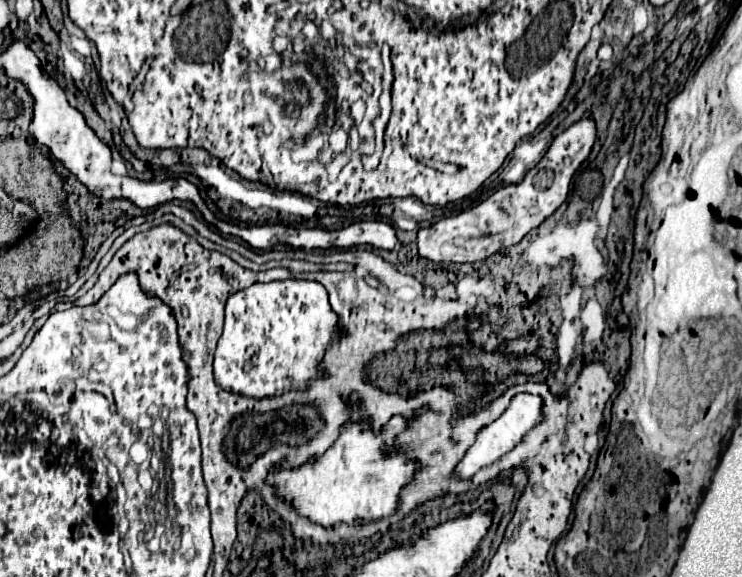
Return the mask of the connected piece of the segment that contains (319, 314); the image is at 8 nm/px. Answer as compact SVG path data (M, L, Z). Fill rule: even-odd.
M287 279L251 285L249 289L231 295L227 301L225 329L215 351L215 379L219 381L219 385L227 385L227 389L233 389L235 393L245 393L249 397L274 397L289 389L307 387L309 381L319 375L317 367L323 355L323 347L327 347L331 337L335 337L337 333L335 321L337 317L335 313L331 313L327 291L319 283Z

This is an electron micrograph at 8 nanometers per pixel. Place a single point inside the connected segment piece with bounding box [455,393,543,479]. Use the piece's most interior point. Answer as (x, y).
(502, 435)

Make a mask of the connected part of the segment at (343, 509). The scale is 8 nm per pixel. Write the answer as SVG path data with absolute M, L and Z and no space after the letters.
M393 417L387 425L387 431L379 437L373 433L365 433L363 425L349 425L341 429L341 437L337 443L311 465L303 465L291 471L273 471L269 475L269 483L273 483L281 497L291 499L293 507L309 517L311 521L331 527L339 521L355 523L357 517L363 519L383 519L397 509L397 495L401 487L413 477L417 471L415 461L407 461L405 455L383 455L379 453L381 443L393 443L395 435L405 429L403 417Z

